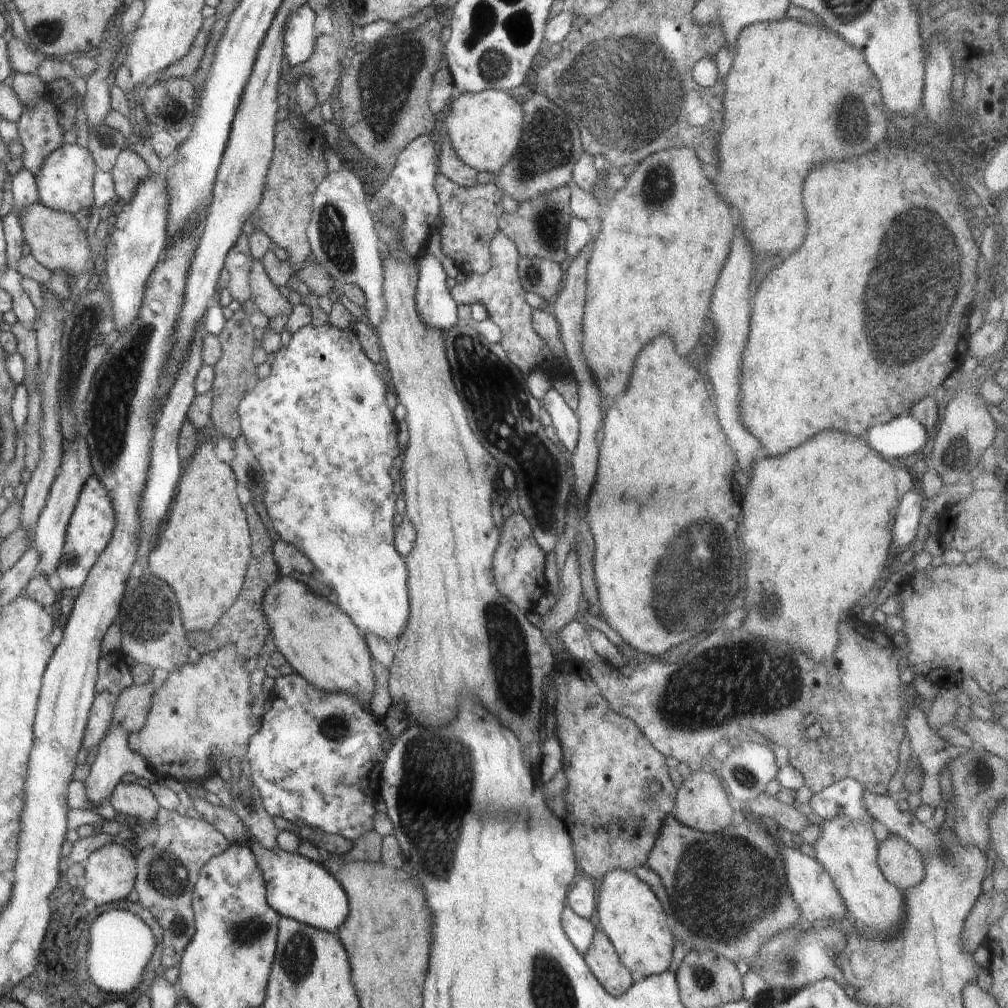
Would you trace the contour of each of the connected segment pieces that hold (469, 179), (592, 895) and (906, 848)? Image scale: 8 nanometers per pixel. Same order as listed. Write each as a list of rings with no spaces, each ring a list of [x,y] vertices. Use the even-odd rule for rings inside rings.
[[[449,136],[444,139],[441,146],[438,171],[462,187],[472,187],[478,183],[476,180],[477,170],[470,168],[458,158],[458,154],[452,148]]]
[[[580,876],[568,891],[567,904],[582,918],[595,919],[598,882]]]
[[[894,834],[879,843],[878,864],[884,878],[903,892],[916,886],[924,876],[923,856]]]

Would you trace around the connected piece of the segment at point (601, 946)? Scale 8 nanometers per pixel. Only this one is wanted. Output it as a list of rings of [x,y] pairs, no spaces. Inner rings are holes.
[[[599,927],[594,932],[588,952],[583,956],[597,981],[613,997],[622,996],[636,981],[622,966],[612,942]]]

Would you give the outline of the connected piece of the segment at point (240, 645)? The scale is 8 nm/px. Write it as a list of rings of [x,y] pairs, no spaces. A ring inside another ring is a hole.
[[[246,504],[246,518],[251,534],[251,558],[244,578],[242,590],[240,590],[234,604],[223,614],[219,621],[211,628],[209,632],[197,632],[190,634],[191,646],[201,654],[210,654],[215,650],[220,650],[226,644],[234,644],[240,660],[246,661],[250,658],[256,658],[264,640],[270,632],[270,624],[262,612],[262,600],[265,600],[264,594],[269,586],[280,577],[279,568],[273,556],[273,543],[275,535],[270,527],[264,522],[253,504]]]

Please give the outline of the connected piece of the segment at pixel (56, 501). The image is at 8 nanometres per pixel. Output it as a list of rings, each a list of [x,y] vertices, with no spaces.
[[[76,438],[76,440],[78,440],[76,444],[72,444],[70,448],[66,448],[66,452],[63,452],[58,476],[52,483],[46,504],[38,517],[36,530],[34,530],[33,546],[40,552],[36,572],[46,576],[47,579],[57,570],[58,564],[60,564],[70,517],[72,512],[74,512],[74,508],[76,508],[80,490],[84,488],[86,480],[93,474],[92,465],[90,464],[89,446],[86,441],[82,442],[82,438]]]

